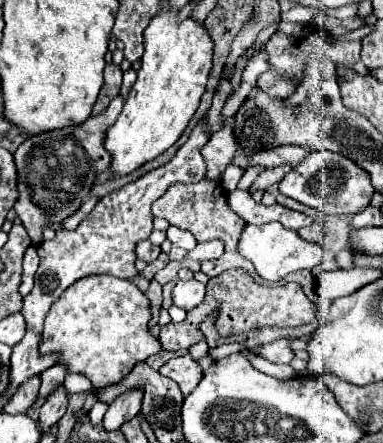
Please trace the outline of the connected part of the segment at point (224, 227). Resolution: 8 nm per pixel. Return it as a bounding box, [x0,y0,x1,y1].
[152,179,260,283]

